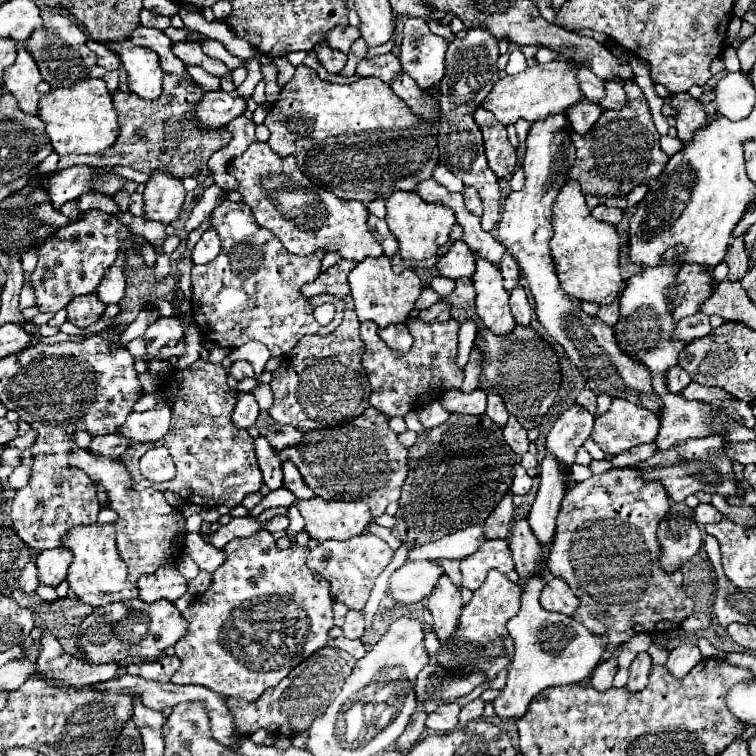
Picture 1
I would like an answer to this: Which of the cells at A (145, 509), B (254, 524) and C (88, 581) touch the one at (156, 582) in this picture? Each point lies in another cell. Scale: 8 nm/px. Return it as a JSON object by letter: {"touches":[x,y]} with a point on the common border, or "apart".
{"A":{"touches":[153,571]},"B":"apart","C":{"touches":[138,590]}}

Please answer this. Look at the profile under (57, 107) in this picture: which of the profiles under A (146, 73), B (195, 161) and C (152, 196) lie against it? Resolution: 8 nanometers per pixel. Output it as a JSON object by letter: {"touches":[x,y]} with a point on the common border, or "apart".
{"A":"apart","B":{"touches":[118,133]},"C":"apart"}

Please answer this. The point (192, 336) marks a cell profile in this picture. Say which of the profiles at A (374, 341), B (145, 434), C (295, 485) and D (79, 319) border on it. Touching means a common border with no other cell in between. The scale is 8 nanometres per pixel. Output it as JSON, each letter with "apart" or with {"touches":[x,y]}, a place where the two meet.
{"A":"apart","B":"apart","C":"apart","D":"apart"}

